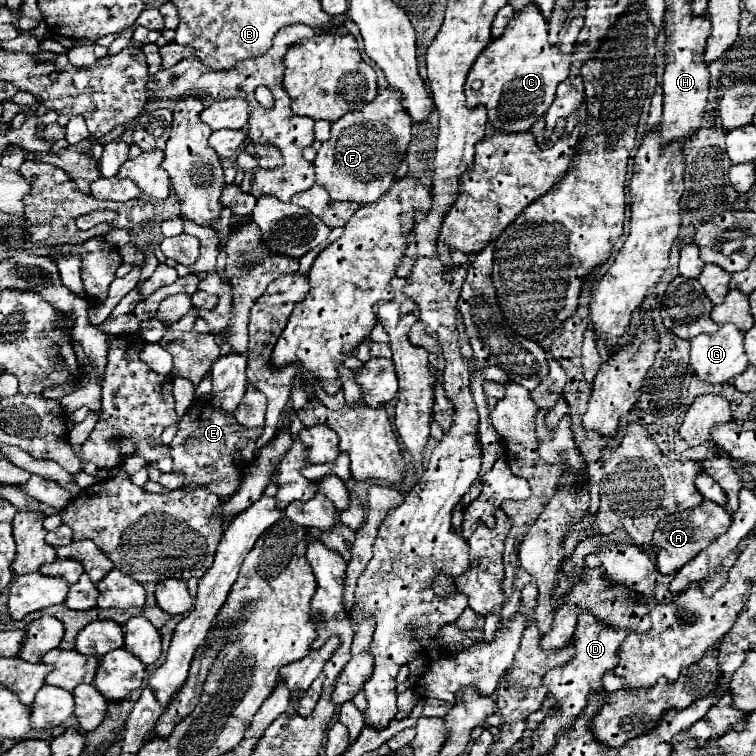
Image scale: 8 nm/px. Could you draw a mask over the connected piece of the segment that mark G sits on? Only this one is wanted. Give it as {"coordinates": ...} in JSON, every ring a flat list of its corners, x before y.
{"coordinates":[[722,324,714,334,698,334,690,340,690,364,694,374,706,384,722,384,742,374,748,366,744,354,744,332,734,328,734,324]]}

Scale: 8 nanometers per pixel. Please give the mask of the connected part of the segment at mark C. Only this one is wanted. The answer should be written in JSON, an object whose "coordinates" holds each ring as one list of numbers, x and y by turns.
{"coordinates":[[576,2,562,26,562,32,558,34,560,42,552,46,548,42,548,22,538,4,526,4,508,22,504,34,490,40,484,52,476,58,464,86,466,104,486,106,488,120,500,132,530,130,530,126,550,108,556,96,556,86,568,76,570,52,574,50,576,36,584,24,584,12,586,4]]}

